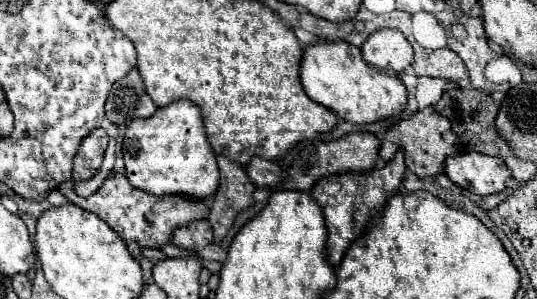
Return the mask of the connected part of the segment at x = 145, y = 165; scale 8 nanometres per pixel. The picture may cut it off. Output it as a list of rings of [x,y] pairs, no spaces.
[[[186,99],[160,107],[148,119],[136,119],[126,127],[122,143],[126,177],[132,187],[152,195],[190,195],[206,199],[218,189],[216,155],[206,139],[200,109]]]

